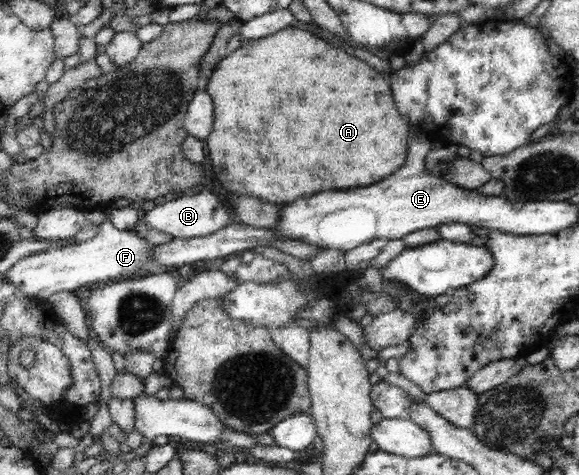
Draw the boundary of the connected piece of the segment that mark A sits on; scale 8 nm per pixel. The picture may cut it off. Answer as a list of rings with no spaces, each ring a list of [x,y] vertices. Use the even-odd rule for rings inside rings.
[[[287,27],[260,39],[248,39],[241,42],[241,46],[222,61],[218,62],[214,73],[206,85],[206,92],[214,101],[214,127],[205,141],[208,155],[212,159],[215,175],[224,190],[238,195],[250,195],[270,203],[290,203],[290,199],[300,199],[308,195],[316,195],[314,191],[330,191],[330,189],[350,189],[350,187],[366,187],[370,183],[376,183],[378,179],[384,179],[386,175],[392,175],[402,167],[406,161],[406,155],[402,155],[398,149],[406,141],[408,143],[408,123],[402,119],[400,111],[394,107],[390,81],[372,69],[370,65],[360,61],[360,58],[350,55],[344,49],[326,42],[320,36],[316,36],[308,30],[296,27]]]

